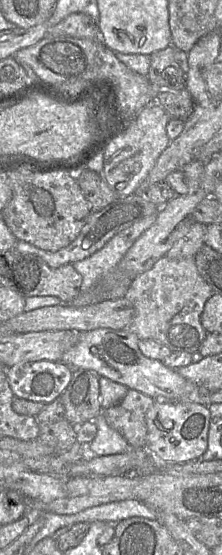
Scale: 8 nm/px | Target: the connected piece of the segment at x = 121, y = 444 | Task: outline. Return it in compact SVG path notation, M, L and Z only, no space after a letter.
M102 412L93 421L97 434L89 443L89 457L114 455L131 449L124 437L106 423Z

